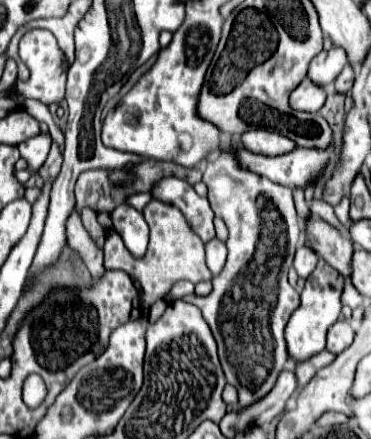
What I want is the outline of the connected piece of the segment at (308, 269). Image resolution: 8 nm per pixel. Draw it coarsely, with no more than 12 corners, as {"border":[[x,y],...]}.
{"border":[[297,247],[295,267],[297,275],[307,279],[317,265],[315,251]]}

